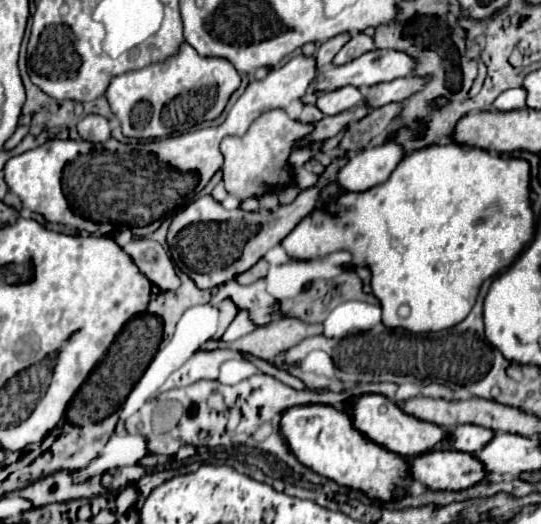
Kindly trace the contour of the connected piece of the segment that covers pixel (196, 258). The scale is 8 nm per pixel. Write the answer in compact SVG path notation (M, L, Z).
M347 156L337 158L325 174L321 174L319 184L307 190L301 190L299 196L285 206L279 206L275 212L245 212L245 210L225 210L213 196L201 196L189 202L183 210L179 210L167 232L167 246L173 264L183 270L201 290L217 288L227 280L233 280L237 274L249 270L263 254L277 246L305 216L309 216L317 208L319 190L337 178L337 170L347 162Z

